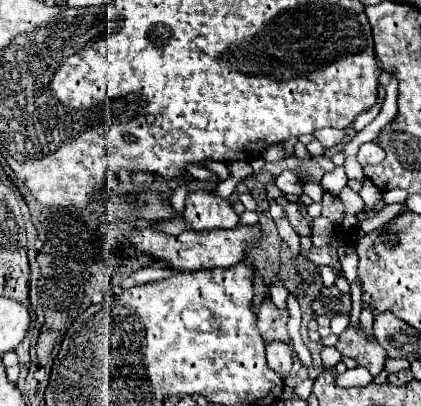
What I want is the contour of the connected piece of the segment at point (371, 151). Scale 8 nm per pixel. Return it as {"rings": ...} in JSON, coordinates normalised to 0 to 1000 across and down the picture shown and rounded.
{"rings":[[[881,347],[872,357],[857,357],[853,362],[853,377],[848,377],[848,397],[857,406],[872,406],[872,401],[905,401],[910,397],[910,372],[900,367],[900,352]]]}

